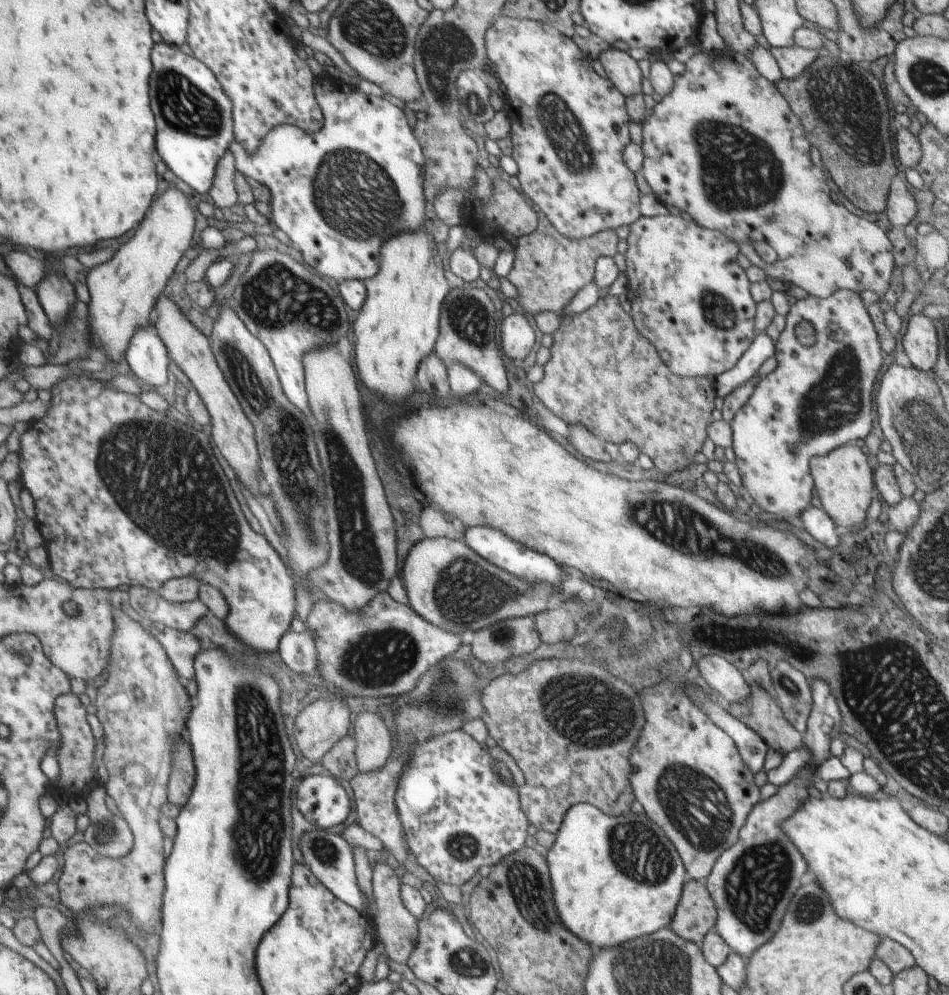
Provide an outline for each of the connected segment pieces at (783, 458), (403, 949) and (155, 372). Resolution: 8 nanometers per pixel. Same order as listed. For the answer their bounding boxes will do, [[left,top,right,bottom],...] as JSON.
[[730,289,884,518],[371,855,418,963],[125,324,171,386]]

